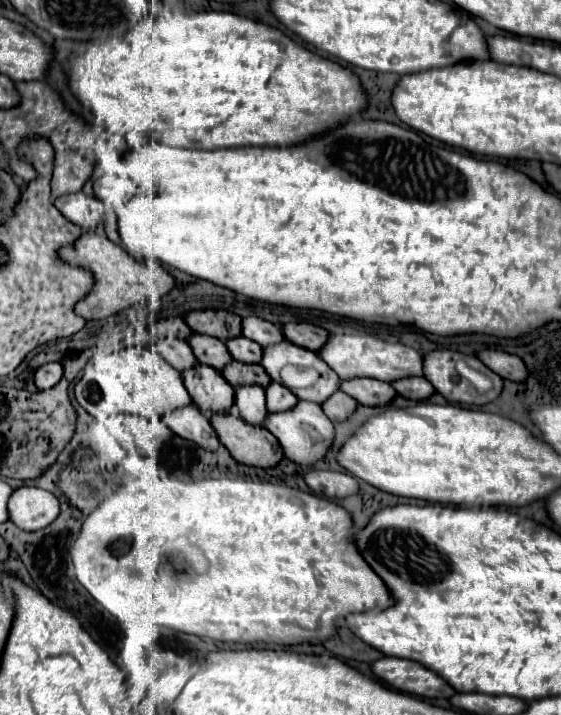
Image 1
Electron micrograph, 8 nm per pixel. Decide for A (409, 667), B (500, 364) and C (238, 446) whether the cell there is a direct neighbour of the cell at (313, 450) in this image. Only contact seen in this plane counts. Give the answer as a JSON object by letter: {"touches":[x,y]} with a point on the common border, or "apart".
{"A":"apart","B":"apart","C":{"touches":[274,437]}}

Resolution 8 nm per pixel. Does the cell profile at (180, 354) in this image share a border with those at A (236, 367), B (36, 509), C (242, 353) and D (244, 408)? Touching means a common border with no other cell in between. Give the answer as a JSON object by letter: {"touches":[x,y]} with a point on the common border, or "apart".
{"A":"apart","B":"apart","C":"apart","D":"apart"}

